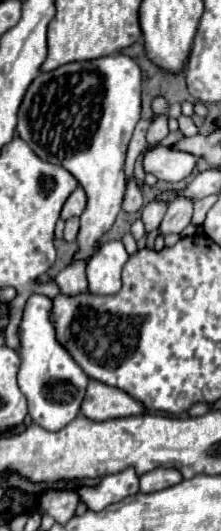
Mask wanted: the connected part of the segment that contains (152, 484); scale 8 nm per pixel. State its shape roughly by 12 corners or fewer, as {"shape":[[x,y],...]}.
{"shape":[[155,468],[141,476],[141,492],[175,486],[179,470]]}

